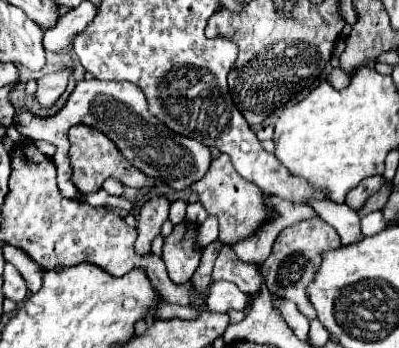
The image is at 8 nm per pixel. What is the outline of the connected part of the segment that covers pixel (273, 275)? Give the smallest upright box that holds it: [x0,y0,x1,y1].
[261,216,341,320]

